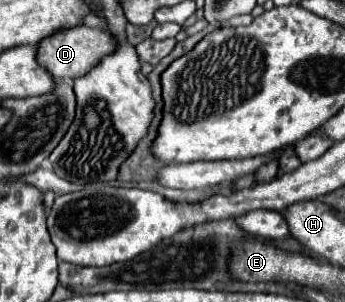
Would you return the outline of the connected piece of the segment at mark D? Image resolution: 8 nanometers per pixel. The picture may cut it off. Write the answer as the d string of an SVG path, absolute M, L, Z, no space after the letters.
M79 25L79 27L67 27L63 31L57 31L41 39L41 43L37 43L37 61L55 79L75 79L85 75L101 57L105 57L113 49L115 49L115 41L111 35L107 35L107 31Z

